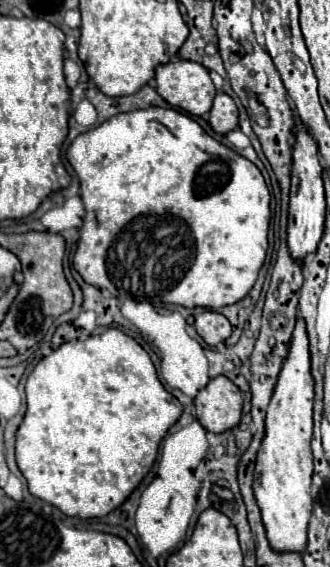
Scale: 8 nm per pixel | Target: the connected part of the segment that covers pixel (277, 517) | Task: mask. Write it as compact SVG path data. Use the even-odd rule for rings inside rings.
M303 317L297 319L297 325L291 335L289 355L283 361L271 403L265 415L265 437L257 455L255 465L255 481L253 491L257 505L261 509L263 523L267 527L267 537L271 539L271 547L275 551L303 551L307 543L307 525L311 517L311 475L313 475L313 453L311 453L311 435L313 435L313 375L311 375L311 353L309 353L309 339Z

